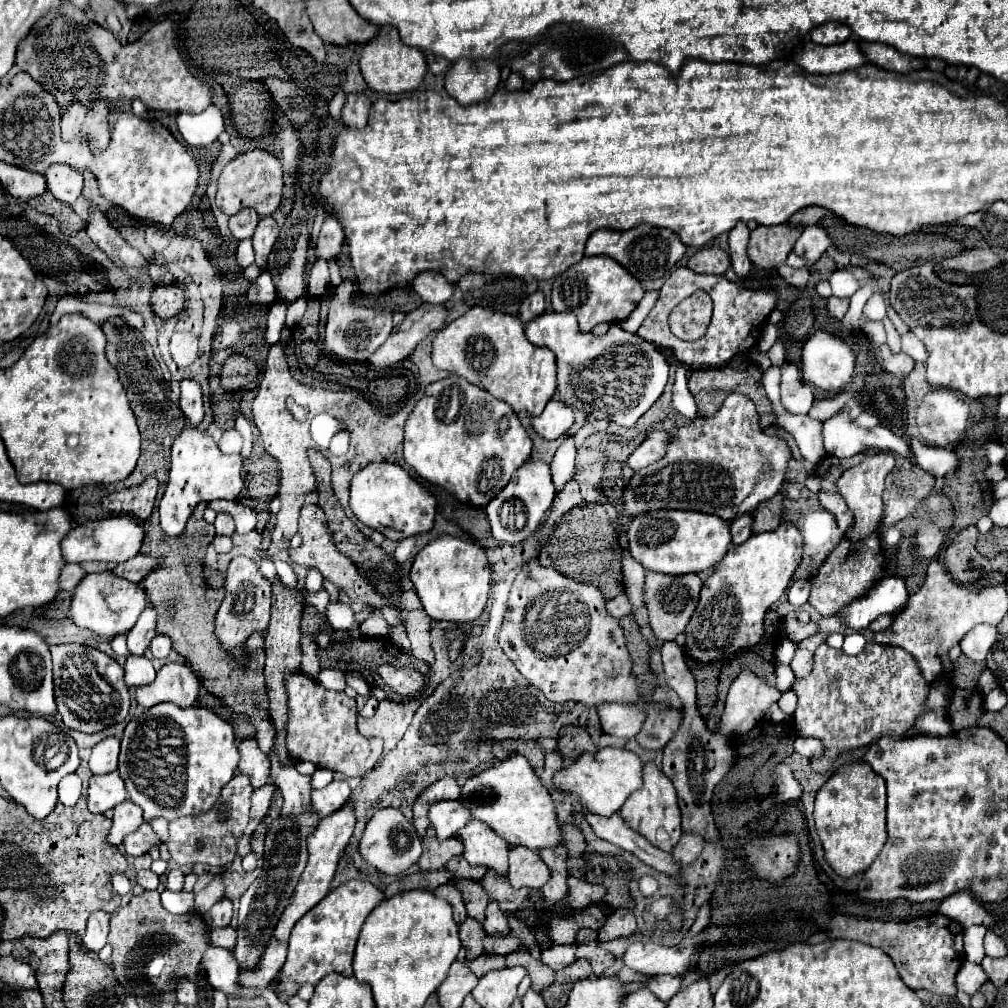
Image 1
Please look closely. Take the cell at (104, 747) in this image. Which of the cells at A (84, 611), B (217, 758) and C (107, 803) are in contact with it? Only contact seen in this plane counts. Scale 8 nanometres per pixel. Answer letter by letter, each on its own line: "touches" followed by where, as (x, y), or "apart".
A: apart
B: touches (118, 753)
C: touches (104, 773)

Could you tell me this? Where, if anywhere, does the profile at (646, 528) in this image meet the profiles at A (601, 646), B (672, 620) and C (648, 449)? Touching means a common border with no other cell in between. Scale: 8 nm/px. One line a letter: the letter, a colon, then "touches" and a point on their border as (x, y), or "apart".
A: apart
B: touches (670, 574)
C: apart

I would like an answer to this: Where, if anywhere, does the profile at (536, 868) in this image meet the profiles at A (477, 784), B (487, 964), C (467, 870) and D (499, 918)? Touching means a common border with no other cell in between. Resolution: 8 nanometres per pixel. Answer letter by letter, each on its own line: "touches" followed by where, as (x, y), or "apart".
A: touches (524, 846)
B: apart
C: apart
D: apart

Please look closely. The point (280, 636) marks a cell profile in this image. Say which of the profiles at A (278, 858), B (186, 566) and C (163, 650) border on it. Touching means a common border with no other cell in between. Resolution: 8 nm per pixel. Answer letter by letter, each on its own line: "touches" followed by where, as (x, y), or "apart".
A: touches (279, 757)
B: touches (266, 692)
C: apart

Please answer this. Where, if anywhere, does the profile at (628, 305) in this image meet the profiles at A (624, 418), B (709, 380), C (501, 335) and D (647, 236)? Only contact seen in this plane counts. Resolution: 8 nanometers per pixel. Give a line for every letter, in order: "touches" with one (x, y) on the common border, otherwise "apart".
A: touches (576, 319)
B: apart
C: apart
D: touches (617, 262)

